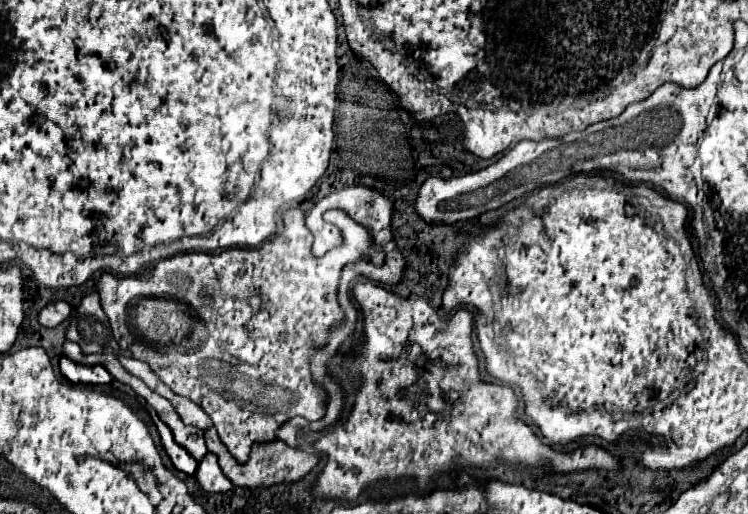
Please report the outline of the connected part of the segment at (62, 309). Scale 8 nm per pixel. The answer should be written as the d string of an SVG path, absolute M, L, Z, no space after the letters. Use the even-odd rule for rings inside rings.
M56 300L48 302L40 312L38 312L38 322L46 328L56 328L60 322L64 322L70 316L70 304Z

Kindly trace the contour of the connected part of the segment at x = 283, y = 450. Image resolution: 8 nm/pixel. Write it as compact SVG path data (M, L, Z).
M210 428L206 434L206 446L210 452L214 452L218 456L218 464L222 468L222 472L226 474L226 478L234 484L234 486L242 486L242 488L260 488L260 486L272 486L272 484L280 484L280 482L298 482L302 480L318 462L320 458L316 454L308 454L306 450L296 450L290 448L286 442L282 440L274 440L268 444L254 444L250 460L246 464L238 464L232 454L226 450L226 446L222 444L222 440L216 434L216 428Z

